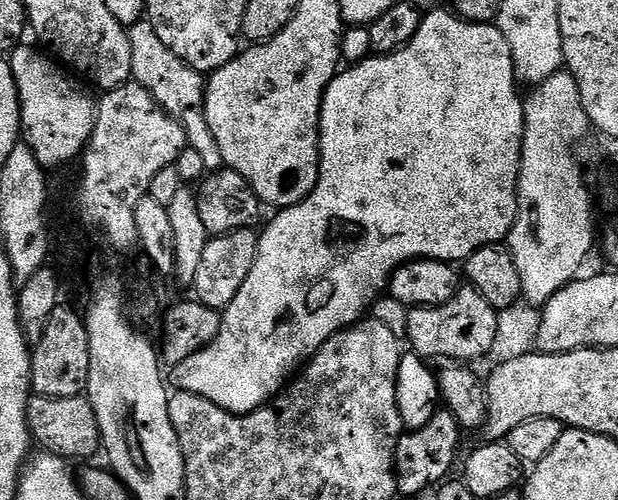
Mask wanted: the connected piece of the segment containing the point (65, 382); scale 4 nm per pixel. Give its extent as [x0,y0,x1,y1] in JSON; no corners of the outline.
[30,303,92,399]

